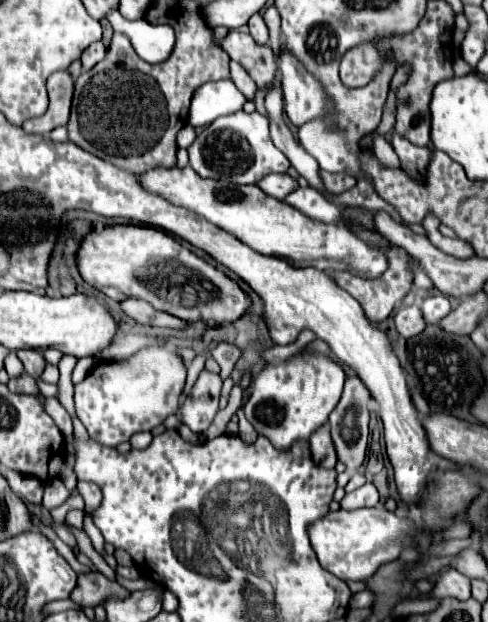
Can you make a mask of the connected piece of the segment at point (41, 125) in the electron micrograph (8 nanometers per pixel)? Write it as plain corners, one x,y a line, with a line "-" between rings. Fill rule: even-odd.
62,70
54,72
48,78
48,96
50,96
50,106
44,116
26,120
22,128
28,134
48,134
58,126
66,126
68,116
70,116
70,104
72,104
72,92
74,92
74,80
72,76

